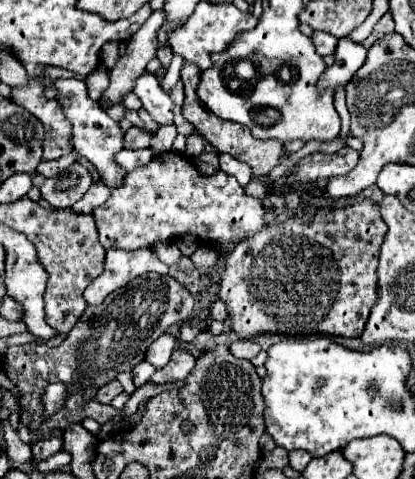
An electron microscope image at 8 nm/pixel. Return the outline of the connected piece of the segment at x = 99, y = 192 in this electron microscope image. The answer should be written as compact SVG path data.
M96 180L96 182L92 182L86 196L72 206L72 210L82 212L82 214L90 214L96 206L102 206L110 198L110 194L112 194L112 190L106 190L106 186L102 186L102 182Z

